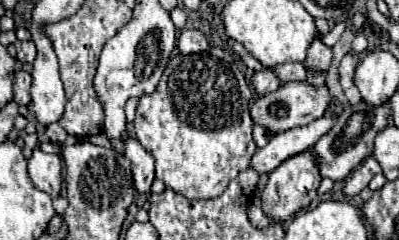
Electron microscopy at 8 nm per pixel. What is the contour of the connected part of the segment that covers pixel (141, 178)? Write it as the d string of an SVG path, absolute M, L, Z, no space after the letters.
M137 139L125 141L125 157L131 161L135 189L139 193L149 193L155 179L155 159L139 145Z

